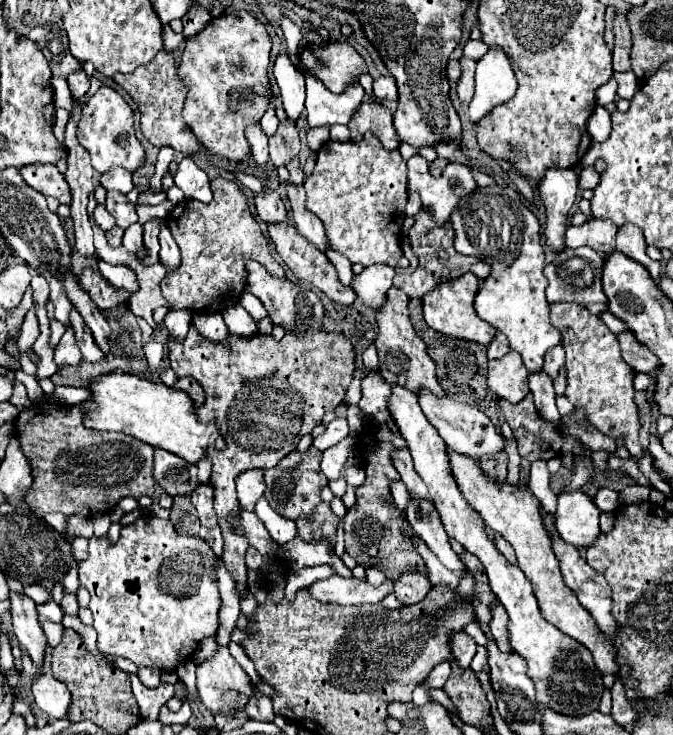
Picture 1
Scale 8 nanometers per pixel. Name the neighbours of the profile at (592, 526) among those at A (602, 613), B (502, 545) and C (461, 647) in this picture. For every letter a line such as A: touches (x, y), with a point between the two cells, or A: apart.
A: touches (564, 540)
B: apart
C: apart

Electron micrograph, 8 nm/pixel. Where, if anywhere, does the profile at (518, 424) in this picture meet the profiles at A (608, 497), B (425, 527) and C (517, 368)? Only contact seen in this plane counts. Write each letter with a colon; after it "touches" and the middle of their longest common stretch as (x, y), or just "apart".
A: apart
B: apart
C: touches (511, 401)

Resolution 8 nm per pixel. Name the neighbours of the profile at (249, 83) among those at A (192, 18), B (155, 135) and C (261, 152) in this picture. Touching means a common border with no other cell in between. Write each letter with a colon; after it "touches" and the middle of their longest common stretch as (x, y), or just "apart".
A: touches (200, 30)
B: touches (183, 107)
C: touches (246, 136)

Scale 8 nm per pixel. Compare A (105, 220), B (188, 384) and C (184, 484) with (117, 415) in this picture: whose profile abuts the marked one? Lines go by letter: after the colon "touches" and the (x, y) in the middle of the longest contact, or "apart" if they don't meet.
A: apart
B: touches (188, 395)
C: touches (176, 455)

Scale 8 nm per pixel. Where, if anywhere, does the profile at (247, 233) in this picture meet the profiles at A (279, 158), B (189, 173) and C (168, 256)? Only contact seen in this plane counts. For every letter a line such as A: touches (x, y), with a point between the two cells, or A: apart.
A: apart
B: touches (203, 201)
C: touches (176, 245)

